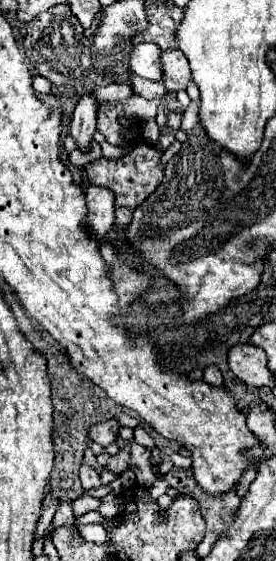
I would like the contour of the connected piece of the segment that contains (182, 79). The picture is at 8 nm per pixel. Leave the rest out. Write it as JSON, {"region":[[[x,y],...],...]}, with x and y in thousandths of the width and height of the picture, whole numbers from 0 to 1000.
{"region":[[[652,87],[587,91],[587,148],[616,162],[674,159],[674,148],[688,144],[688,119],[681,105],[667,105],[667,94]]]}

